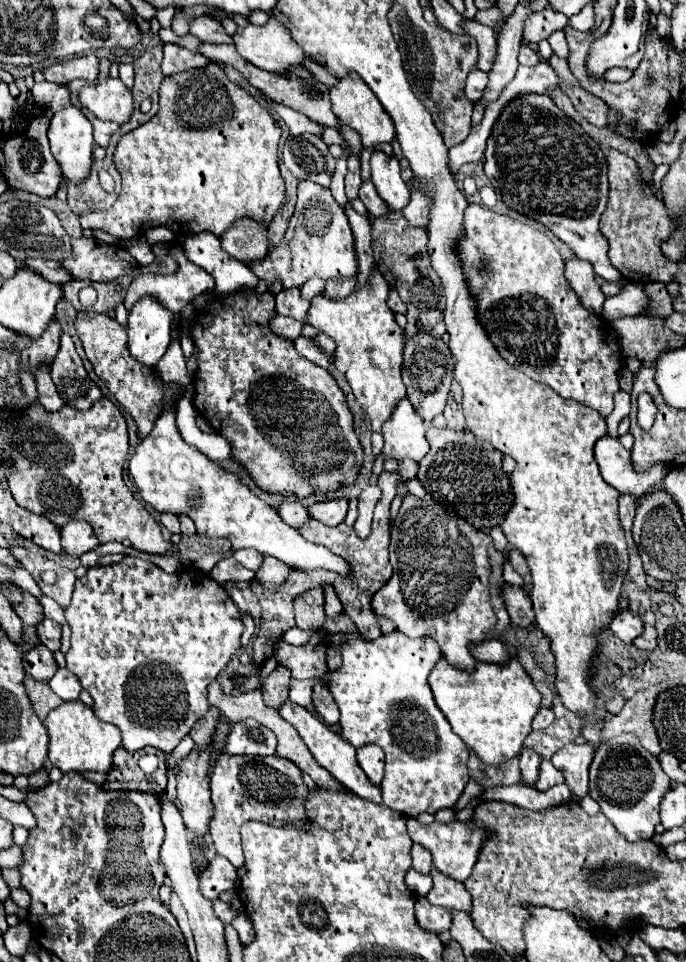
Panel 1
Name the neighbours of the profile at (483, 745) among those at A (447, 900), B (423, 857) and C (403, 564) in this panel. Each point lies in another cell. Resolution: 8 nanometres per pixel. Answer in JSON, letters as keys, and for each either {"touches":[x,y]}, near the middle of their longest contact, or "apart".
{"A":"apart","B":"apart","C":{"touches":[459,667]}}

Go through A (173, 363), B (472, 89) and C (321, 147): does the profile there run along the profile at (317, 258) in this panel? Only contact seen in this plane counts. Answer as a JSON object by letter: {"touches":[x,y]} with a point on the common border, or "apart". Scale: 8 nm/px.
{"A":"apart","B":"apart","C":{"touches":[314,182]}}

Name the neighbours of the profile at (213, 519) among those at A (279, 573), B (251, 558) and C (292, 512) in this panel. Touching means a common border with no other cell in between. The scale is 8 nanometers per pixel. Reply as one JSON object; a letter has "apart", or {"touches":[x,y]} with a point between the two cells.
{"A":{"touches":[279,560]},"B":{"touches":[250,547]},"C":{"touches":[285,521]}}

